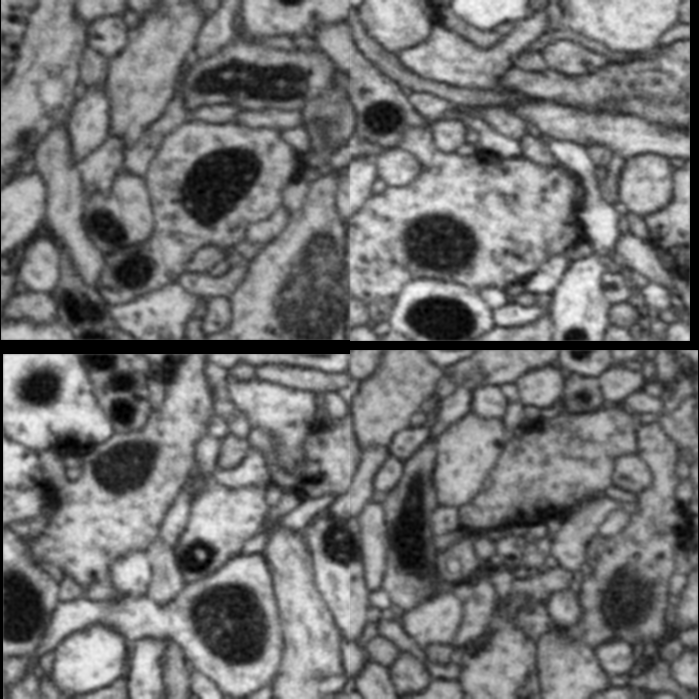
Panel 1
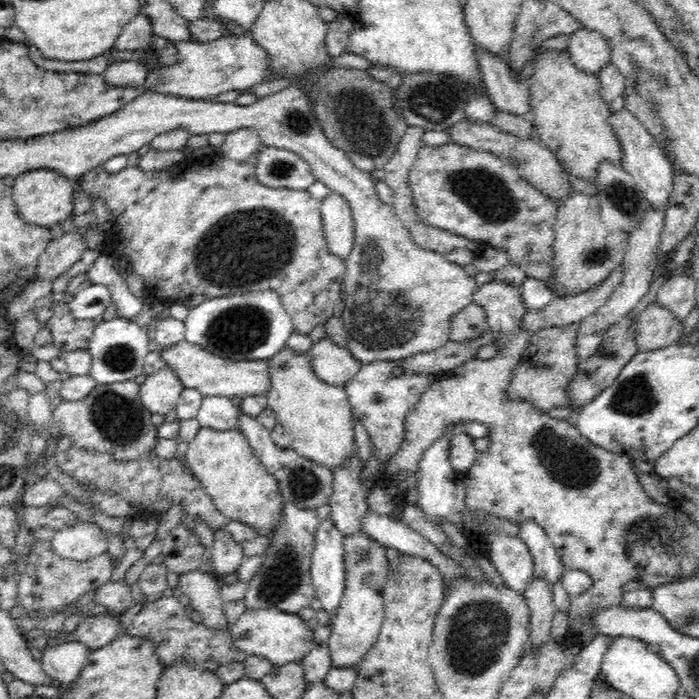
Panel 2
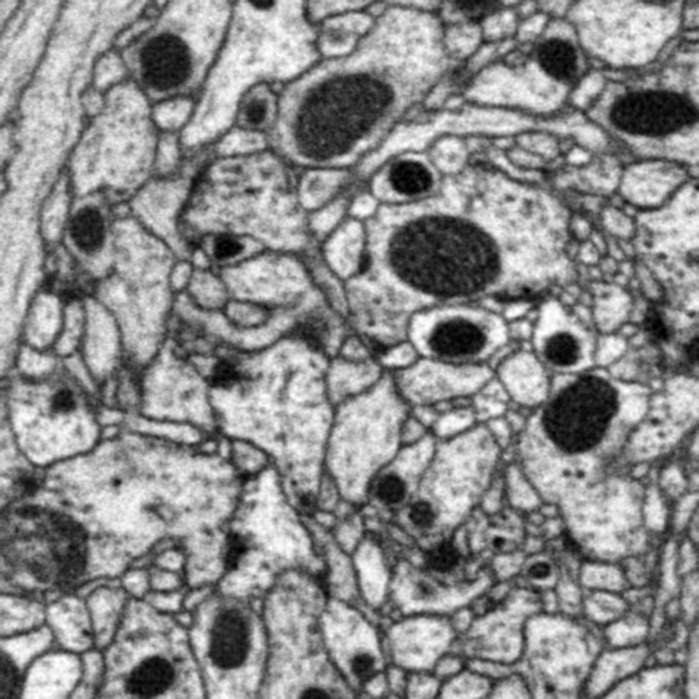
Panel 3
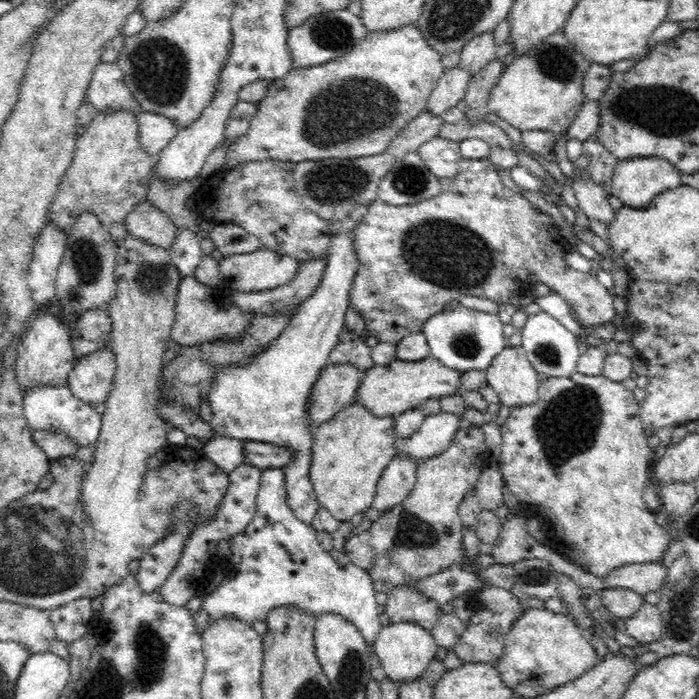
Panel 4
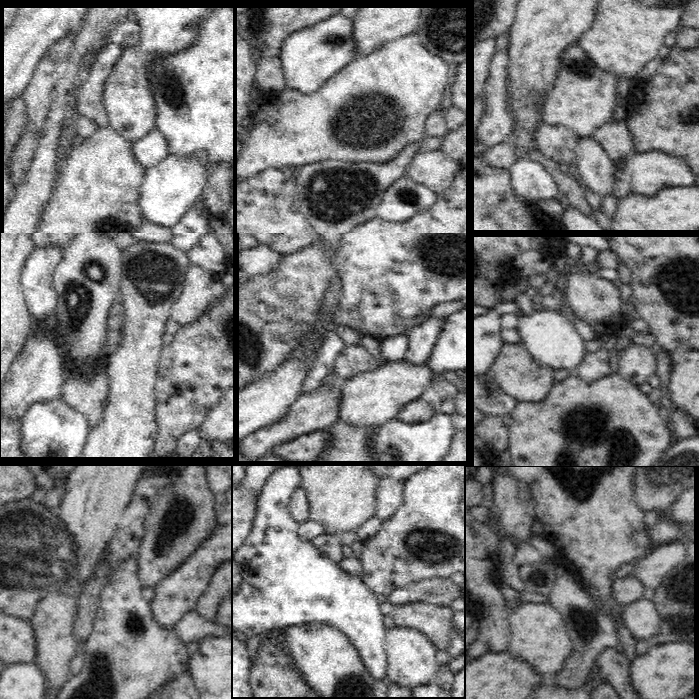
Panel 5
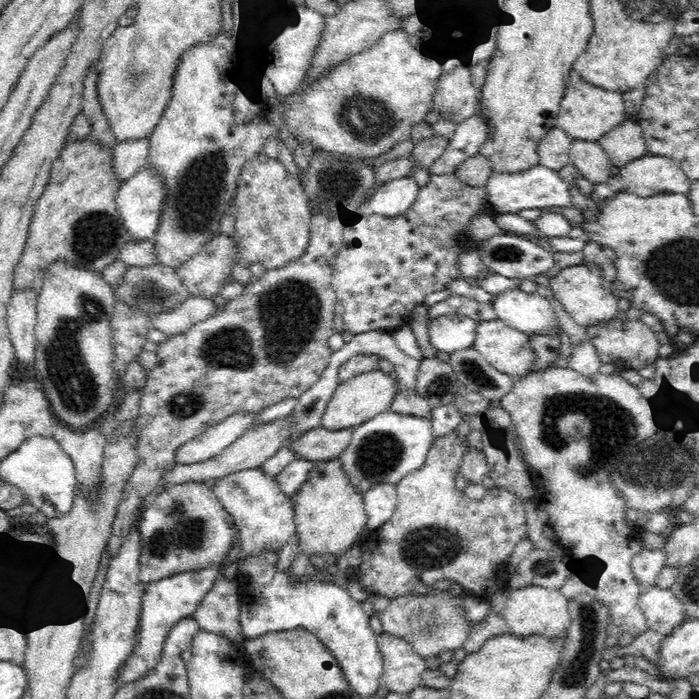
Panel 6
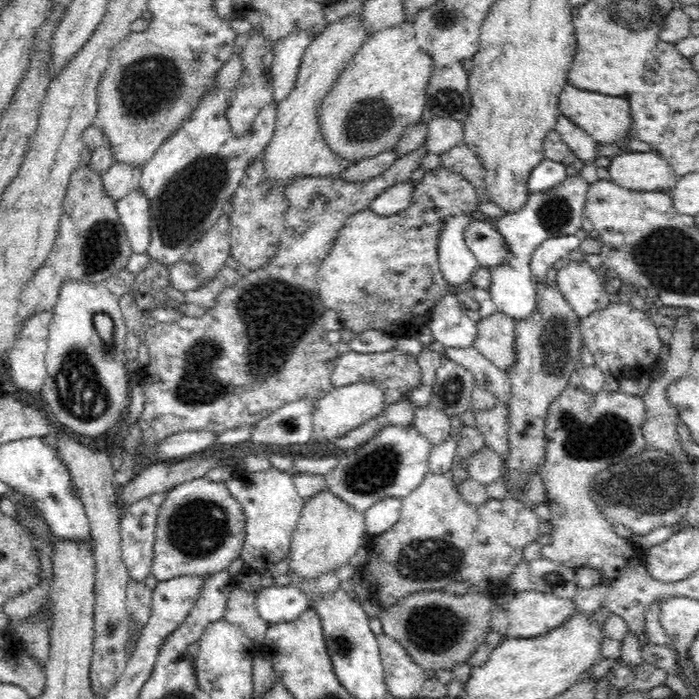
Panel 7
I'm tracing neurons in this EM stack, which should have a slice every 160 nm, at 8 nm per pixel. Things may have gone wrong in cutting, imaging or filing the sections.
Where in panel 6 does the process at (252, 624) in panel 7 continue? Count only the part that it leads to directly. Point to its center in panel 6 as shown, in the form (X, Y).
(220, 614)

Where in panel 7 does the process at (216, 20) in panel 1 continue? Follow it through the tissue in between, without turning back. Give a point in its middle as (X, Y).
(118, 181)

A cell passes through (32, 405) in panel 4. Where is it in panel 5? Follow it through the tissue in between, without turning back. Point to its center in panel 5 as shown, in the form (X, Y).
(53, 436)

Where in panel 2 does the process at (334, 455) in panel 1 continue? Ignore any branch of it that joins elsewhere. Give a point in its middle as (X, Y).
(347, 506)

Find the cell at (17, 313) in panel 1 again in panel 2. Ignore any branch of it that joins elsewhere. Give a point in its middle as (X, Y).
(655, 332)

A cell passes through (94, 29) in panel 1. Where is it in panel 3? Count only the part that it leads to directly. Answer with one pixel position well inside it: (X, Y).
(110, 70)

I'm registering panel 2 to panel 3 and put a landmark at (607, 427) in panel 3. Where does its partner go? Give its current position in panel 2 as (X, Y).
(92, 439)

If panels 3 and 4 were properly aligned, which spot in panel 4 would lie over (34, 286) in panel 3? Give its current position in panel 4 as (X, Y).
(33, 288)

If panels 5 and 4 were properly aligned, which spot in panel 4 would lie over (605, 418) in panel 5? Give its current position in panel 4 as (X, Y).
(588, 417)

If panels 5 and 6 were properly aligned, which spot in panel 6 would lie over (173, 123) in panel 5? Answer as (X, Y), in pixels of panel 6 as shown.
(169, 110)

